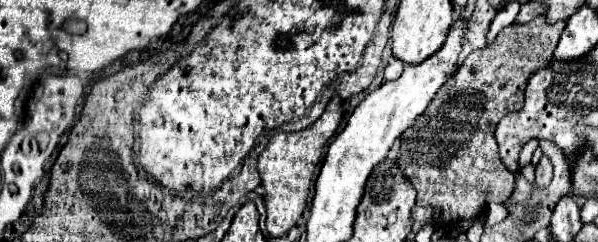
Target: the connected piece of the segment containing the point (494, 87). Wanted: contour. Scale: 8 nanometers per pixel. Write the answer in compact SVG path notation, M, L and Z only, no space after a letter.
M544 16L534 18L528 24L510 24L496 40L482 50L474 50L468 54L458 72L436 92L430 106L422 116L414 120L414 124L400 136L402 152L398 158L398 166L410 184L416 188L416 204L418 206L434 206L434 222L440 226L458 224L460 220L470 220L482 216L490 202L504 204L514 188L514 174L504 168L498 156L498 144L494 138L496 124L508 114L518 112L524 104L524 88L532 72L550 64L554 56L554 48L560 40L566 22L546 24Z

